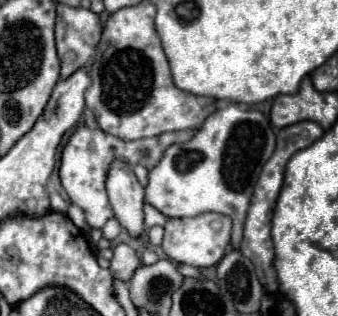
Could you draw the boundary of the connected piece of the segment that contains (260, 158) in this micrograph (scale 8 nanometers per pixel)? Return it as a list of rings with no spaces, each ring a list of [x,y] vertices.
[[[234,104],[216,108],[188,142],[166,148],[160,162],[148,172],[144,202],[152,204],[164,216],[182,218],[202,212],[226,214],[234,222],[232,246],[238,248],[254,184],[262,166],[272,156],[274,144],[272,124],[262,112],[240,110]]]

